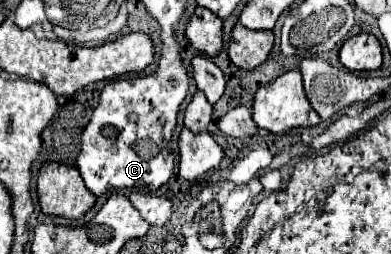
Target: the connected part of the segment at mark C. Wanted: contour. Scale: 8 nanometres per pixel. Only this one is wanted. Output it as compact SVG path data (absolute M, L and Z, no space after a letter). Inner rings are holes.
M164 27L162 35L164 47L156 73L138 79L118 79L102 89L100 103L82 131L82 147L76 159L86 189L94 197L112 191L144 191L130 193L130 201L148 225L164 225L172 217L172 203L166 197L148 193L158 191L172 177L174 153L170 141L180 105L188 93L188 75L180 55L182 47L172 35L172 27Z

